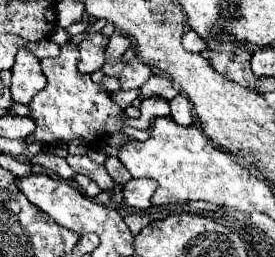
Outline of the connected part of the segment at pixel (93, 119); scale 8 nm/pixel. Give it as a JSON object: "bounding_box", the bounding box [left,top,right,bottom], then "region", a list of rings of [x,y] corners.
{"bounding_box":[27,43,169,145],"region":[[[65,43],[61,47],[61,55],[55,59],[41,59],[41,69],[47,77],[47,87],[33,97],[29,103],[33,121],[37,121],[37,129],[33,137],[27,137],[27,141],[43,141],[47,145],[55,141],[71,141],[71,139],[83,139],[93,141],[95,137],[101,137],[105,133],[115,133],[123,127],[133,127],[139,130],[149,128],[152,119],[169,115],[169,101],[163,97],[149,97],[141,103],[141,116],[139,118],[127,118],[123,115],[121,107],[113,103],[111,93],[99,87],[91,81],[91,75],[79,73],[79,49],[75,43]]]}

